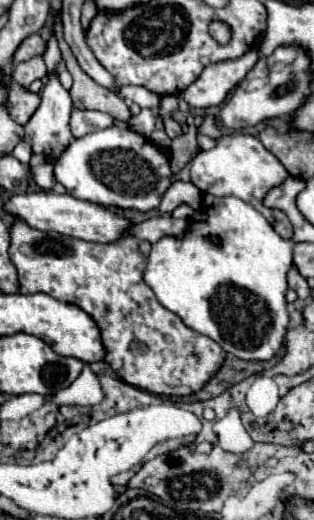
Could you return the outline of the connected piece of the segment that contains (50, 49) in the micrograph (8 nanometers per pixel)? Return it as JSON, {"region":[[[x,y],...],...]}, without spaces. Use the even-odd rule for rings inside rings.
{"region":[[[52,30],[52,34],[50,34],[50,40],[46,42],[44,60],[46,60],[46,66],[48,66],[48,70],[50,70],[50,72],[52,72],[52,70],[56,70],[58,62],[62,60],[62,56],[60,56],[60,48],[58,48],[58,40],[56,40],[54,30]]]}

